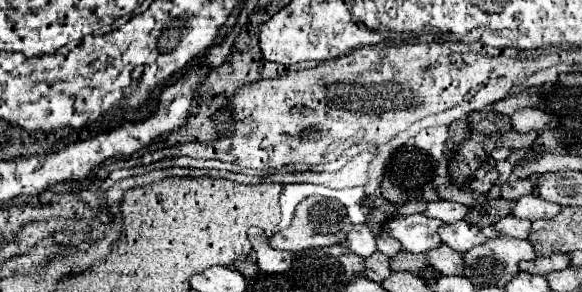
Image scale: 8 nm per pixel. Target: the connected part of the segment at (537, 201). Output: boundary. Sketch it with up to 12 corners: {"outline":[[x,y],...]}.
{"outline":[[537,195],[515,201],[513,215],[529,221],[551,219],[561,205]]}

